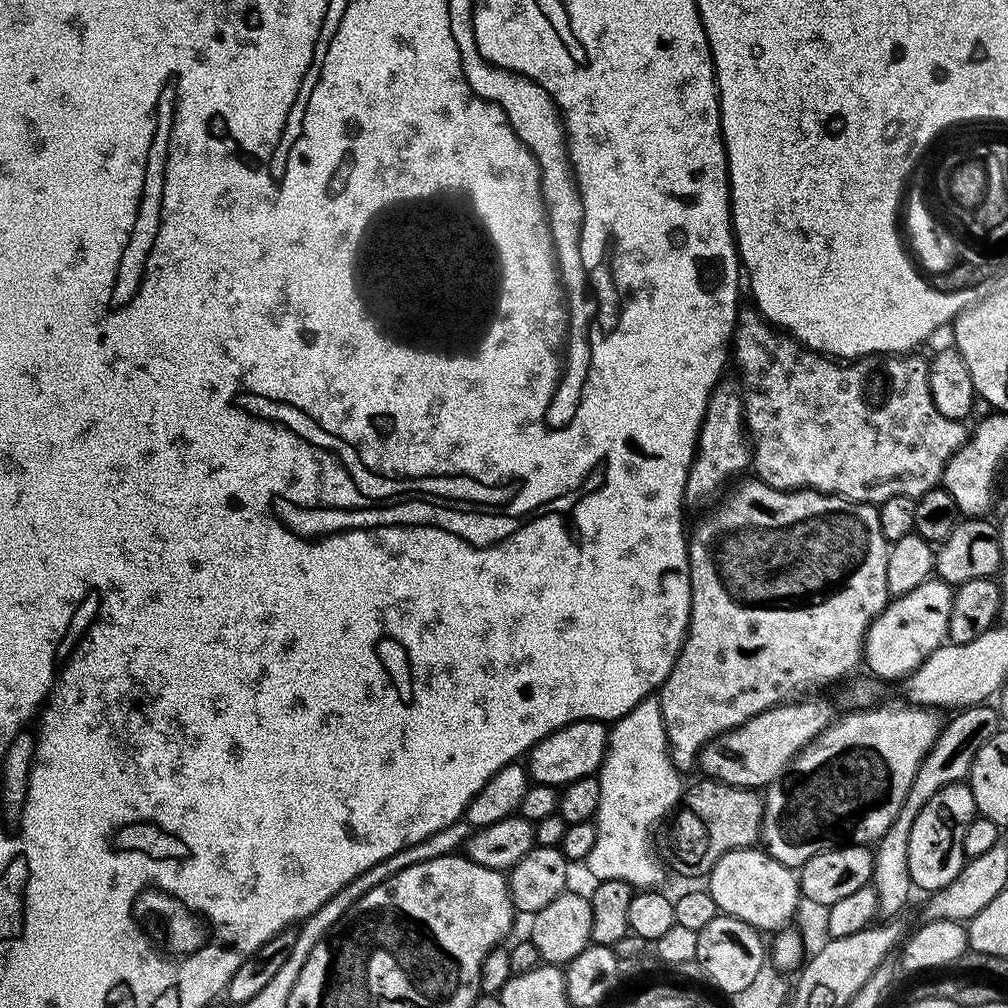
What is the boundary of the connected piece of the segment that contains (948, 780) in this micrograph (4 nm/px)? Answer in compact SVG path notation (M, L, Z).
M991 703L975 704L972 708L957 711L952 721L945 723L940 730L940 737L934 742L932 749L925 758L928 764L921 762L918 775L920 780L914 778L910 790L906 794L908 808L902 806L898 812L900 820L894 820L890 830L882 834L882 838L874 845L874 859L872 862L872 879L870 881L878 894L880 903L879 915L884 918L896 918L900 911L908 904L908 899L914 893L914 885L910 878L910 830L914 826L914 818L942 790L951 784L959 784L967 781L968 772L972 769L972 763L976 752L992 737L995 732L1001 731L1002 721L1000 713Z

